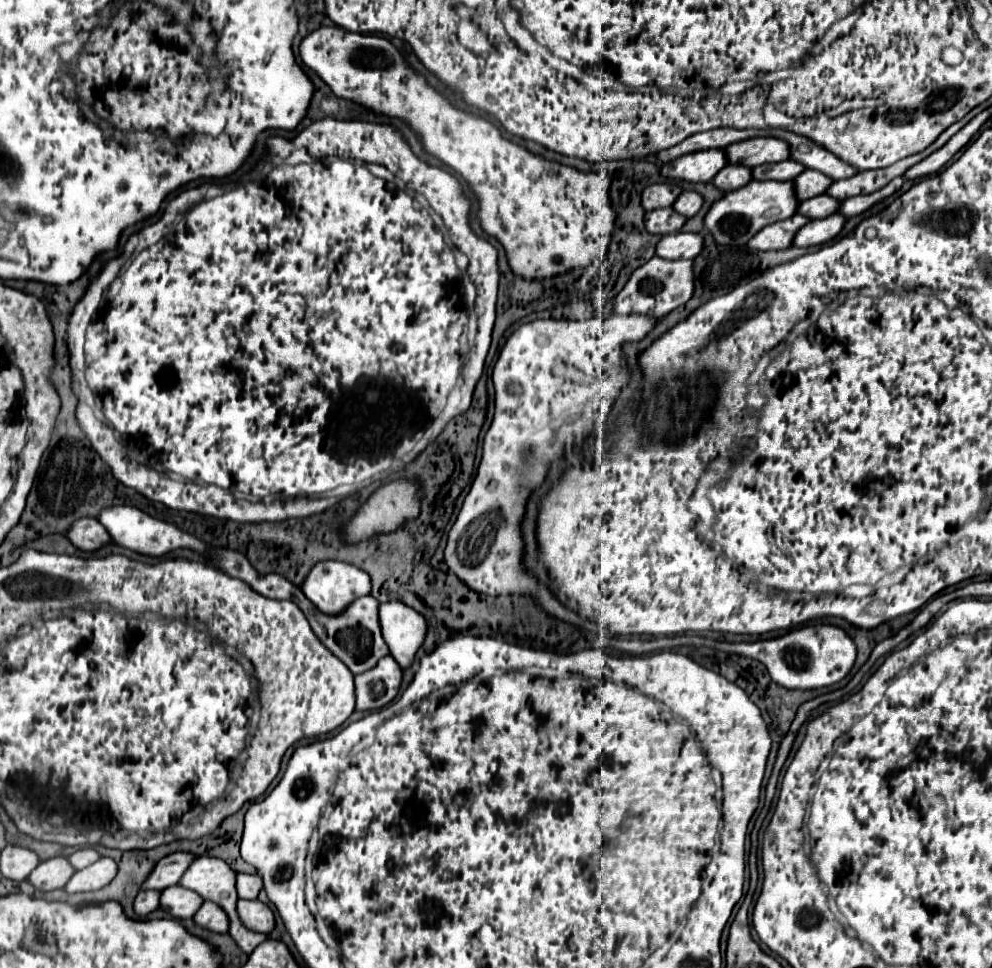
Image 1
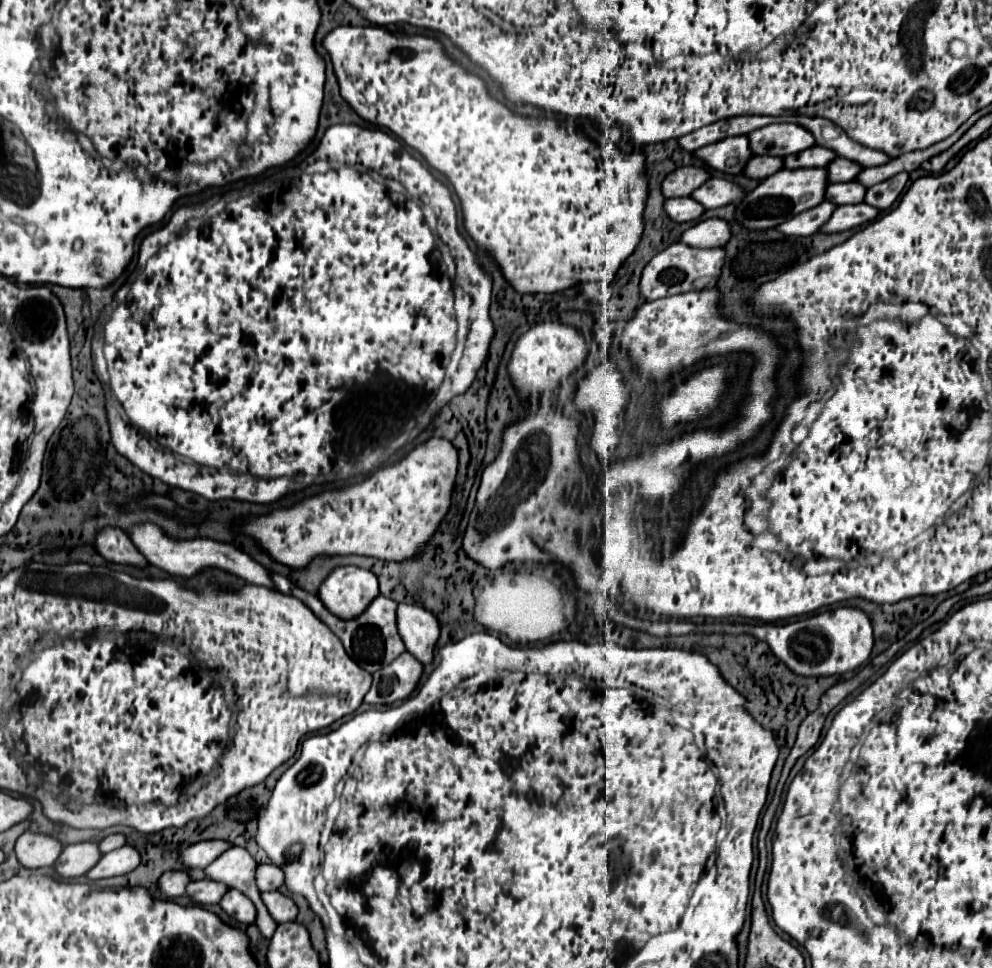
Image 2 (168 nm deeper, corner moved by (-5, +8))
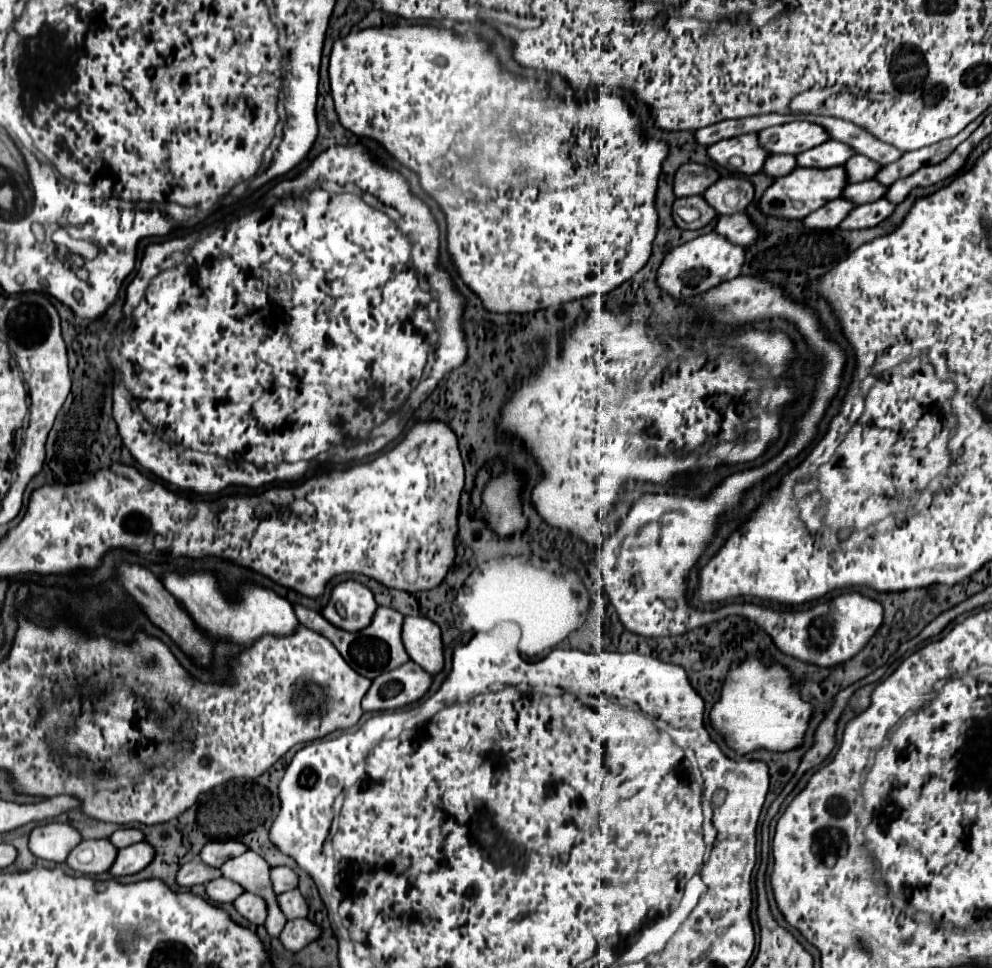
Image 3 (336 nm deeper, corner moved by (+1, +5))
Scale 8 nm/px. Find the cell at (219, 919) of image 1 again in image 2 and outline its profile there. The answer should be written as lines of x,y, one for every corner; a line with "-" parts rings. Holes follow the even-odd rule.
236,889
228,891
228,893
222,897
220,905
222,905
222,909
224,909
230,917
234,917
234,919
240,921
240,923
254,923
254,921
256,921
256,907
254,907
254,903
252,903
244,893
240,893
240,891
236,891

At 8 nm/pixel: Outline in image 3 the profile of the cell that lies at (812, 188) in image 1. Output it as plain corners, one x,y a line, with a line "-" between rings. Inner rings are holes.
852,156
846,164
846,178
848,182
864,182
864,180
870,180
880,166
874,166
874,162
870,162
870,158
862,158
862,156

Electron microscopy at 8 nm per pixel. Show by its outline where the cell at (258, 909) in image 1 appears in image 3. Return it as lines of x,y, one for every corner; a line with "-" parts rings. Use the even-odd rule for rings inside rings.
298,890
278,894
278,906
286,914
288,920
304,918
308,914
308,904
304,902
304,898
302,898
302,894

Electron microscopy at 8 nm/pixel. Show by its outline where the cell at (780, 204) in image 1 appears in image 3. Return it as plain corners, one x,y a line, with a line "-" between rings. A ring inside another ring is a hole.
834,166
826,170
814,170
814,168
794,168
790,174
776,178
772,186
766,188
764,196
756,204
756,208
764,216
774,216
774,218
784,218
784,220
802,220
810,212
818,210
826,202
834,200
840,196
842,186
846,186
846,172
844,166

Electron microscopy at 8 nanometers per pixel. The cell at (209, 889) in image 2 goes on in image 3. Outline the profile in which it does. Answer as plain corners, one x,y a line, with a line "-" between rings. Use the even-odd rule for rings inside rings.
216,878
216,880
210,880
206,884
206,896
212,900
212,902
218,902
218,904
226,904
226,902
234,902
234,898
238,898
238,894
242,894
244,890
226,880
226,878

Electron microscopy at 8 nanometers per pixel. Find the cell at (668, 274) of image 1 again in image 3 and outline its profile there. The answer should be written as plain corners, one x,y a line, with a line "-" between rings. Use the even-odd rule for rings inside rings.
710,232
682,246
676,246
672,252
668,252
656,272
656,284
672,298
682,300
682,298
700,294
704,290
710,290
720,282
736,278
740,268
742,268
742,246
730,244
726,238

